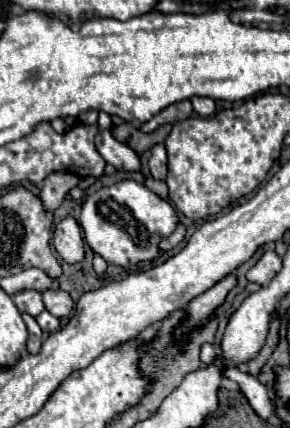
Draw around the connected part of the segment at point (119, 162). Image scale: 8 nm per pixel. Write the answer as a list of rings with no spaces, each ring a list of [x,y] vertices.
[[[101,112],[101,120],[99,120],[99,136],[95,140],[95,146],[99,150],[99,154],[105,158],[107,164],[115,166],[117,172],[139,172],[141,170],[141,162],[139,162],[139,154],[129,148],[123,142],[117,142],[111,136],[111,116],[107,112]]]

